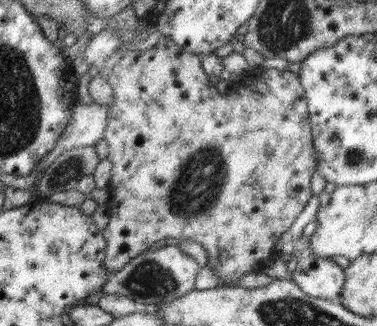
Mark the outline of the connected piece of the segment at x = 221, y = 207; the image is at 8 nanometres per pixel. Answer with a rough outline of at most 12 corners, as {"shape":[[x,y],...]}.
{"shape":[[299,74],[106,78],[104,267],[192,239],[235,288],[312,196]]}

